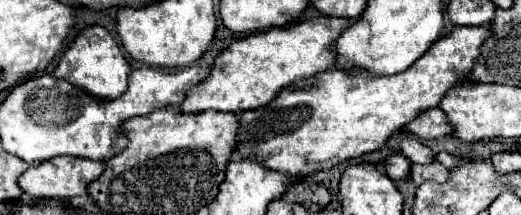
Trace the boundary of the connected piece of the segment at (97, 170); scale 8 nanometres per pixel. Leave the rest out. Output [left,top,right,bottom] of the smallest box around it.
[18,156,106,198]

